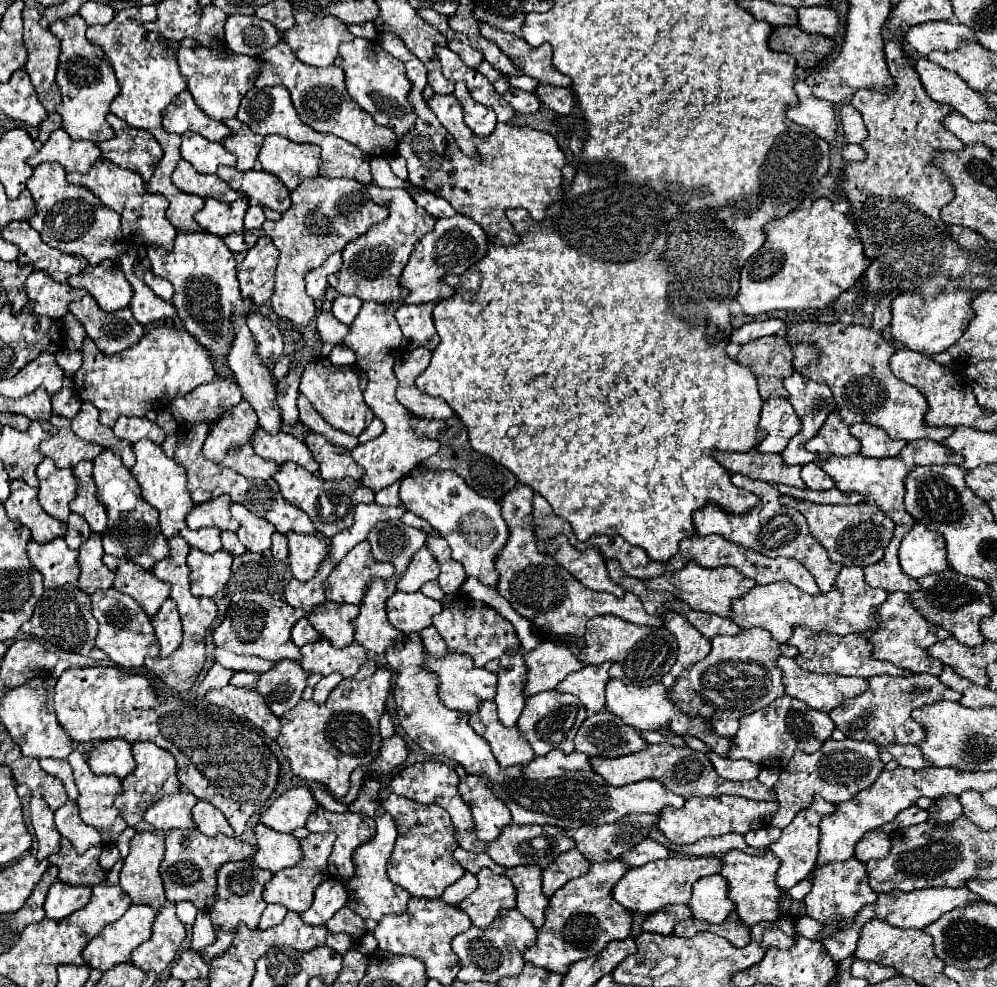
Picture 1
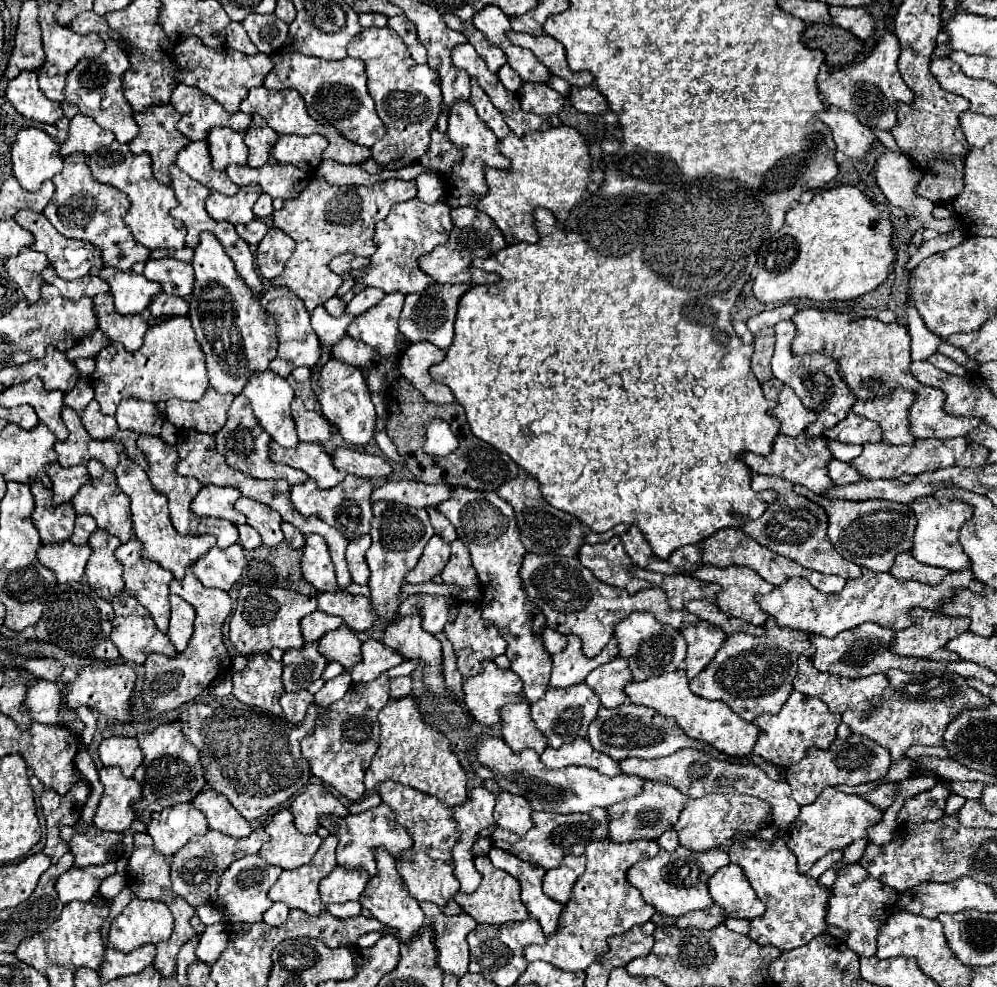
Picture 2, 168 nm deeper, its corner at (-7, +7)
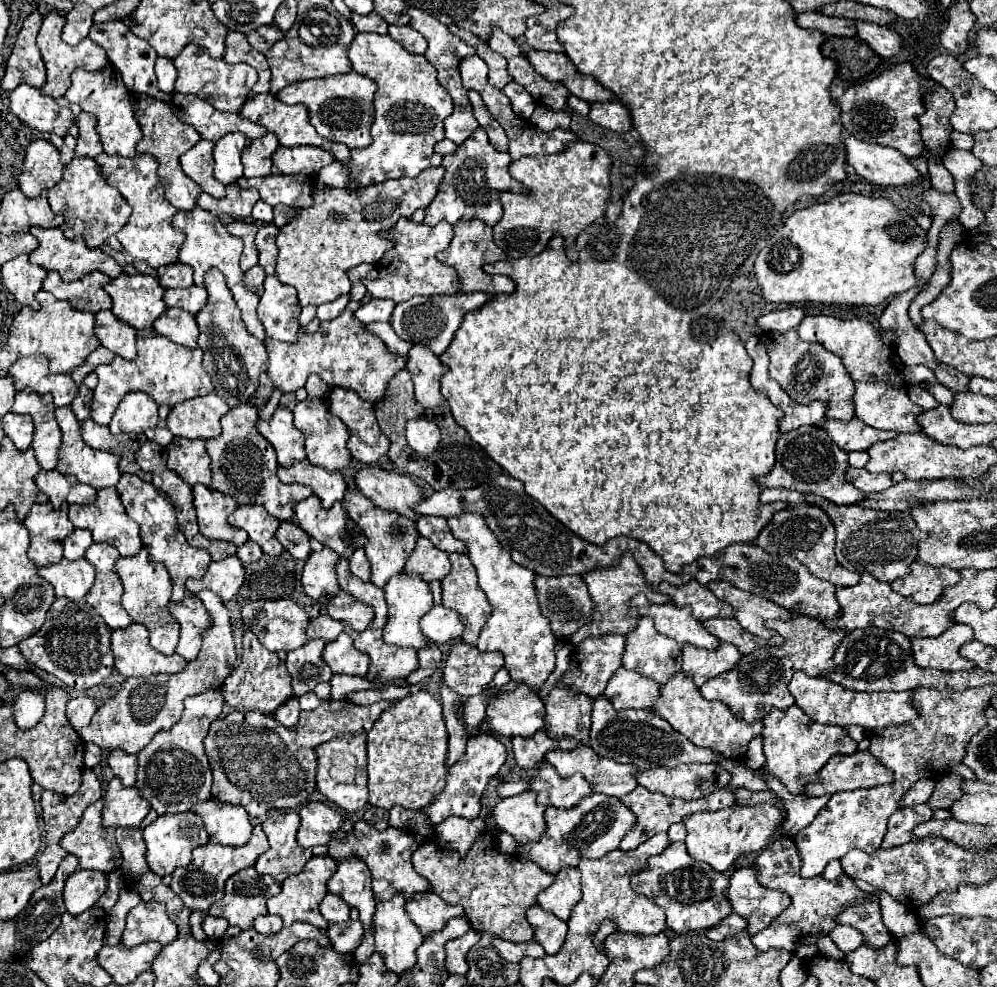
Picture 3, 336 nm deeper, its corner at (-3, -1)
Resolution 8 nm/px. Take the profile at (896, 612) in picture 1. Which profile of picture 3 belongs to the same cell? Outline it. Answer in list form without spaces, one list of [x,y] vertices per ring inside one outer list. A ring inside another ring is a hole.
[[[951,623],[945,633],[937,637],[911,637],[915,663],[923,669],[939,671],[967,671],[973,667],[971,661],[959,655],[959,649],[973,639],[973,631],[967,625]]]

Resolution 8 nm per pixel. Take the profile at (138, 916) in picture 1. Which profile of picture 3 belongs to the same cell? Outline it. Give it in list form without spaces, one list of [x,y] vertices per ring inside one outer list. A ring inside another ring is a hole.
[[[149,901],[139,903],[127,913],[127,925],[121,943],[125,947],[137,947],[147,941],[169,945],[177,939],[177,925],[169,919],[163,903]]]

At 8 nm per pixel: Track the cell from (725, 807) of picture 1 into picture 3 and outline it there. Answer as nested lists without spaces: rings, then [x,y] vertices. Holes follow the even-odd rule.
[[[757,803],[757,805],[733,805],[719,811],[703,811],[683,819],[687,827],[687,851],[693,859],[709,863],[715,871],[725,873],[729,867],[745,855],[755,855],[769,845],[769,839],[775,835],[777,827],[783,823],[783,809],[775,803]]]

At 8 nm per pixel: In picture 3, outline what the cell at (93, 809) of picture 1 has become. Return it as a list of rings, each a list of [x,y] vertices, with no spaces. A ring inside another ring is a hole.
[[[111,779],[103,795],[103,827],[139,827],[151,805],[141,797],[137,787],[123,787],[119,779]]]

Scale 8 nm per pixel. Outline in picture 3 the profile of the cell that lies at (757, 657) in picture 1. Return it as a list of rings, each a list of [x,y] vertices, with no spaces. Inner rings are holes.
[[[795,615],[791,621],[775,621],[775,631],[785,637],[785,643],[779,647],[763,647],[755,653],[743,655],[743,659],[727,673],[713,677],[705,685],[701,685],[701,695],[705,699],[719,699],[729,705],[731,713],[745,719],[747,723],[763,719],[771,707],[781,711],[795,705],[795,699],[789,695],[789,681],[795,671],[805,671],[811,677],[823,677],[833,671],[833,655],[849,631],[829,629],[817,619]]]

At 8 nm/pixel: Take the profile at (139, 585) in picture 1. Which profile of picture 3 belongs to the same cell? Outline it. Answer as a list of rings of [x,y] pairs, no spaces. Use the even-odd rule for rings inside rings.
[[[143,545],[139,555],[121,557],[115,563],[115,571],[119,573],[119,577],[125,585],[125,593],[123,593],[123,601],[121,601],[125,611],[131,615],[131,619],[135,623],[141,623],[143,627],[147,627],[151,647],[155,647],[163,655],[173,655],[177,641],[179,641],[179,623],[175,619],[171,619],[171,613],[167,607],[167,603],[171,601],[171,579],[169,579],[167,569],[161,563],[159,565],[151,563],[149,551]]]

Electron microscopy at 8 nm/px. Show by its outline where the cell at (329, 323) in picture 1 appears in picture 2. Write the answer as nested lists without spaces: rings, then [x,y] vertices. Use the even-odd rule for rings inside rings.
[[[331,297],[331,299],[327,299],[327,301],[323,303],[323,307],[325,307],[327,313],[333,315],[333,317],[341,317],[341,315],[345,313],[345,303],[341,301],[341,297]]]

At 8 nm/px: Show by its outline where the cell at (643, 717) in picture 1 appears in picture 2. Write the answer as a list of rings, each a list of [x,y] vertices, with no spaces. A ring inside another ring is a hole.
[[[673,671],[673,673],[659,675],[659,677],[649,677],[641,683],[631,681],[631,683],[627,683],[627,687],[623,691],[631,703],[651,707],[653,711],[657,711],[663,717],[673,717],[677,721],[677,725],[685,731],[687,737],[705,741],[727,755],[747,757],[753,751],[759,729],[753,723],[745,723],[741,717],[737,717],[723,701],[707,701],[707,699],[695,695],[689,689],[685,671]]]

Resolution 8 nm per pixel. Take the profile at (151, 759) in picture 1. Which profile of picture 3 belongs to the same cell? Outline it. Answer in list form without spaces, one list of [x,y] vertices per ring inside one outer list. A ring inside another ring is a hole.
[[[219,689],[187,697],[181,721],[169,731],[159,731],[155,739],[137,753],[139,773],[135,787],[159,815],[191,811],[199,801],[211,797],[211,767],[203,749],[203,739],[221,709],[223,695]]]

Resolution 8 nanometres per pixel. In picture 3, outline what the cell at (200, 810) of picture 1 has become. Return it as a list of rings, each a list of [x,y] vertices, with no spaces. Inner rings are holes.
[[[215,799],[195,805],[195,813],[205,821],[211,841],[221,845],[245,845],[251,839],[253,825],[241,805],[219,803]]]

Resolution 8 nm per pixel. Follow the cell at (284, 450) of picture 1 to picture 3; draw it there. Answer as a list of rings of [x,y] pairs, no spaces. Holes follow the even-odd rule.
[[[309,459],[297,461],[293,467],[279,467],[277,477],[283,483],[303,483],[313,489],[313,493],[323,501],[325,509],[331,509],[333,503],[341,501],[347,489],[343,475],[329,473],[327,469],[313,465]]]

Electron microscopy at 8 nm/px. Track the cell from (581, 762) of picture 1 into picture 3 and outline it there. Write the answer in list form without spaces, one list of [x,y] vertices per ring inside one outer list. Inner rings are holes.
[[[579,745],[573,751],[549,751],[545,759],[547,759],[547,763],[551,763],[557,769],[557,773],[561,777],[571,777],[575,773],[581,773],[591,783],[591,789],[595,793],[623,797],[623,795],[631,793],[639,785],[637,779],[635,779],[637,771],[639,771],[637,767],[631,767],[631,763],[629,765],[621,765],[621,763],[617,763],[613,759],[603,759],[589,745]]]

